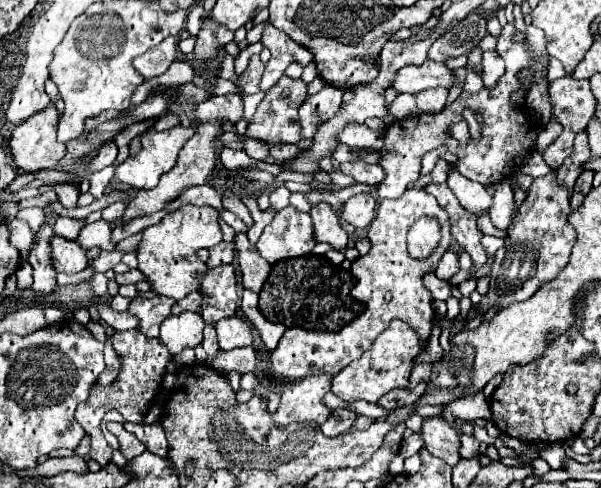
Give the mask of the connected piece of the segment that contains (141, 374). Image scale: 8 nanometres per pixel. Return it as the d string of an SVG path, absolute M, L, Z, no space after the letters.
M141 331L115 332L113 333L113 337L111 337L111 343L113 343L115 353L123 359L121 371L119 371L117 379L113 383L109 383L109 385L93 383L89 399L85 403L79 403L77 411L75 411L77 423L81 423L81 427L85 429L85 433L91 437L89 457L93 461L97 461L101 467L105 467L107 463L111 463L113 449L107 445L107 441L105 441L105 437L103 437L103 433L99 429L99 421L103 419L107 411L115 409L115 411L119 411L123 415L125 421L143 423L145 415L149 413L151 401L153 401L159 385L163 383L163 375L167 371L167 363L173 359L169 355L169 351L165 351L165 347L161 347L159 339L149 339Z

